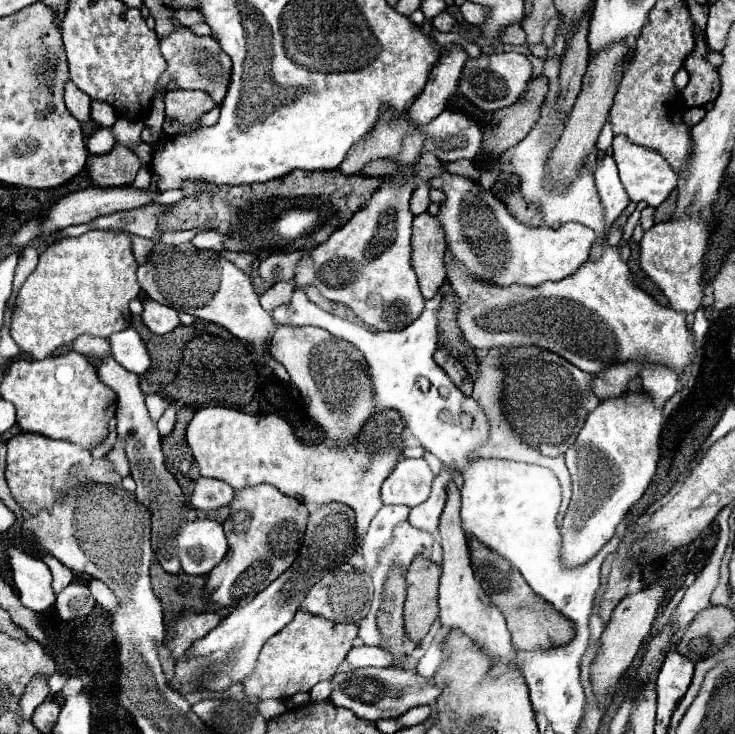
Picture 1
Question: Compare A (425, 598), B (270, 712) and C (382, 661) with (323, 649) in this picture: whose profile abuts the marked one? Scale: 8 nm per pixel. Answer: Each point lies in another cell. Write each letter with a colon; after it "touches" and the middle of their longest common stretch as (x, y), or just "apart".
A: apart
B: touches (271, 699)
C: touches (346, 654)

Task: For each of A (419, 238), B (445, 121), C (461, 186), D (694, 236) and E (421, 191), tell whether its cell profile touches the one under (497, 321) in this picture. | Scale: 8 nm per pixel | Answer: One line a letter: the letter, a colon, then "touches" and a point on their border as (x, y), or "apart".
A: touches (445, 272)
B: apart
C: touches (514, 283)
D: touches (676, 310)
E: apart

